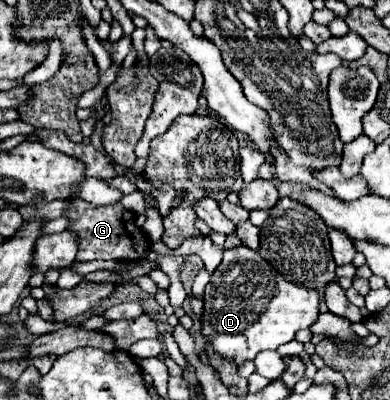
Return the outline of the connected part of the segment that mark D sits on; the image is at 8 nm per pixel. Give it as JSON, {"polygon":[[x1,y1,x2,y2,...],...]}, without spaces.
{"polygon":[[238,246,224,252,224,260,206,284,200,336,224,360,244,364,262,350,290,342,298,330,314,324,320,314,318,300,316,290,286,282,256,250]]}

